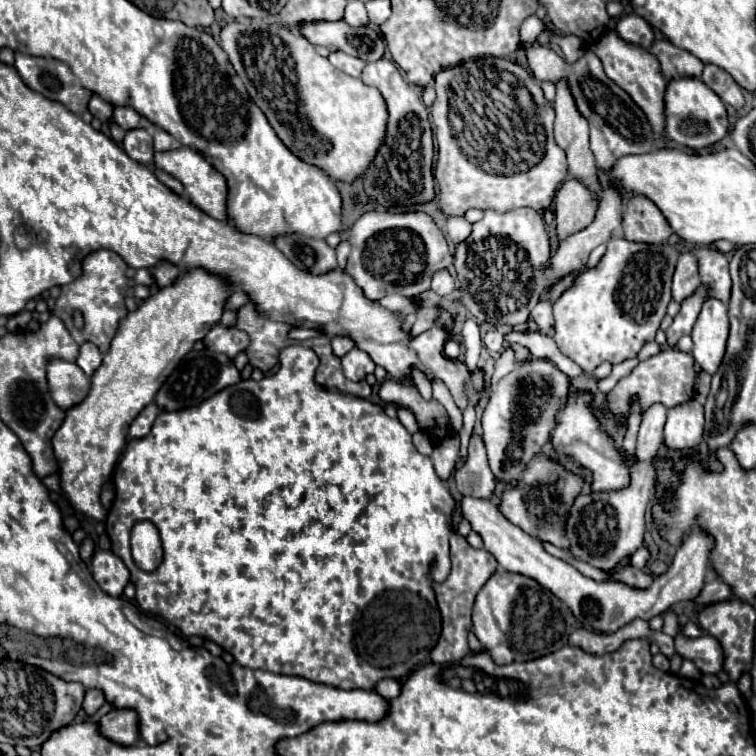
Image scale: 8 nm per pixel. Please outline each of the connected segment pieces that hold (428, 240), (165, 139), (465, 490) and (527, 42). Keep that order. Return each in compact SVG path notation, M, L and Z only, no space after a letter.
M366 212L350 228L352 254L346 272L362 288L370 300L380 300L386 294L402 294L414 300L418 294L430 290L430 280L436 270L452 264L448 242L434 220L424 212Z
M160 126L154 128L154 150L158 150L158 152L162 152L162 150L176 150L180 146L182 144L174 136L170 136L166 130L162 130Z
M472 434L470 446L468 446L468 460L460 470L454 472L454 482L460 494L468 494L474 498L488 500L490 494L494 492L496 480L488 466L484 442L478 434Z
M536 16L526 18L524 24L522 24L522 30L520 30L520 34L522 34L522 44L524 44L526 48L532 46L542 30L544 30L544 24L542 24L540 18L536 18Z

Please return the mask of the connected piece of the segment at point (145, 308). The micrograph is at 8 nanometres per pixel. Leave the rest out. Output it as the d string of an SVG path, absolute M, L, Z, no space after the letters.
M190 268L184 274L180 274L170 286L158 288L134 312L128 312L128 316L120 320L110 350L106 352L100 368L92 374L92 388L88 396L66 412L64 424L56 430L56 436L52 438L52 450L56 456L56 464L60 468L60 486L76 512L82 512L96 520L104 520L106 510L100 504L100 492L104 482L110 480L118 456L126 444L126 432L130 428L130 422L154 400L160 386L180 364L180 360L192 350L192 346L198 340L202 340L214 324L220 322L226 300L230 298L232 292L234 288L228 280L210 274L204 268Z

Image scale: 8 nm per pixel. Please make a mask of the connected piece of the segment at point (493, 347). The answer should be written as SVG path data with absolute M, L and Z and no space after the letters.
M488 332L488 334L484 336L484 344L486 344L486 348L490 350L490 354L496 354L496 352L502 350L504 338L502 338L502 334L498 334L498 332Z

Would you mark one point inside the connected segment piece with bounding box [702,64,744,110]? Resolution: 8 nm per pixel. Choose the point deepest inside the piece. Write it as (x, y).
(719, 80)

